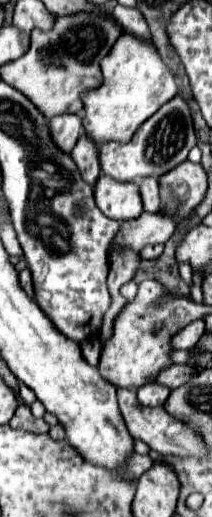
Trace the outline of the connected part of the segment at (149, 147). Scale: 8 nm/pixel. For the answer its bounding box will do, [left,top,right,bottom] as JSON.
[98,97,196,183]

